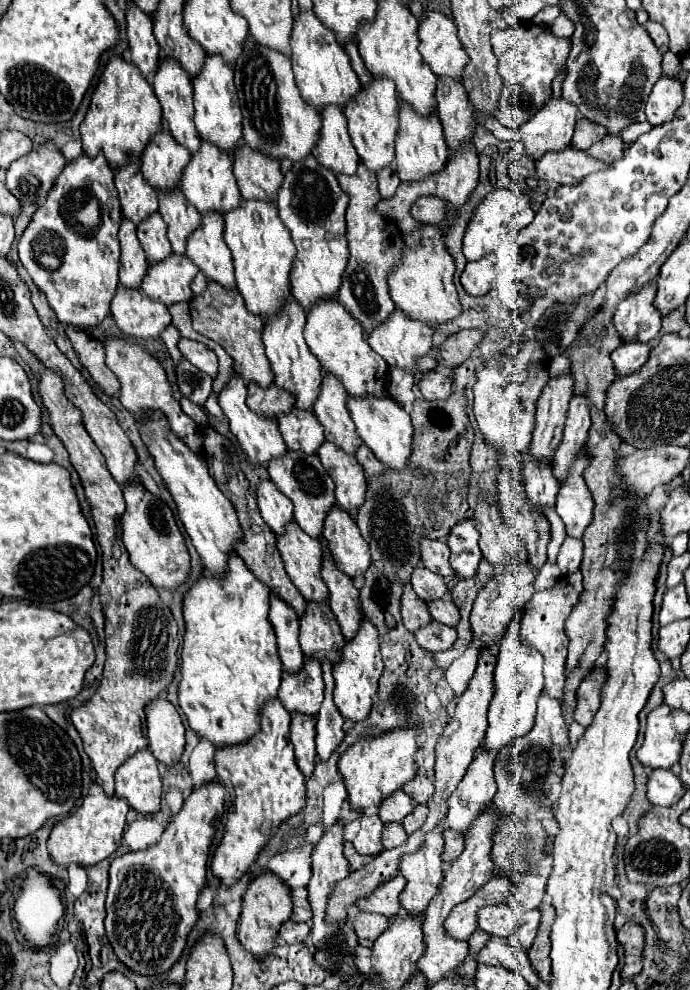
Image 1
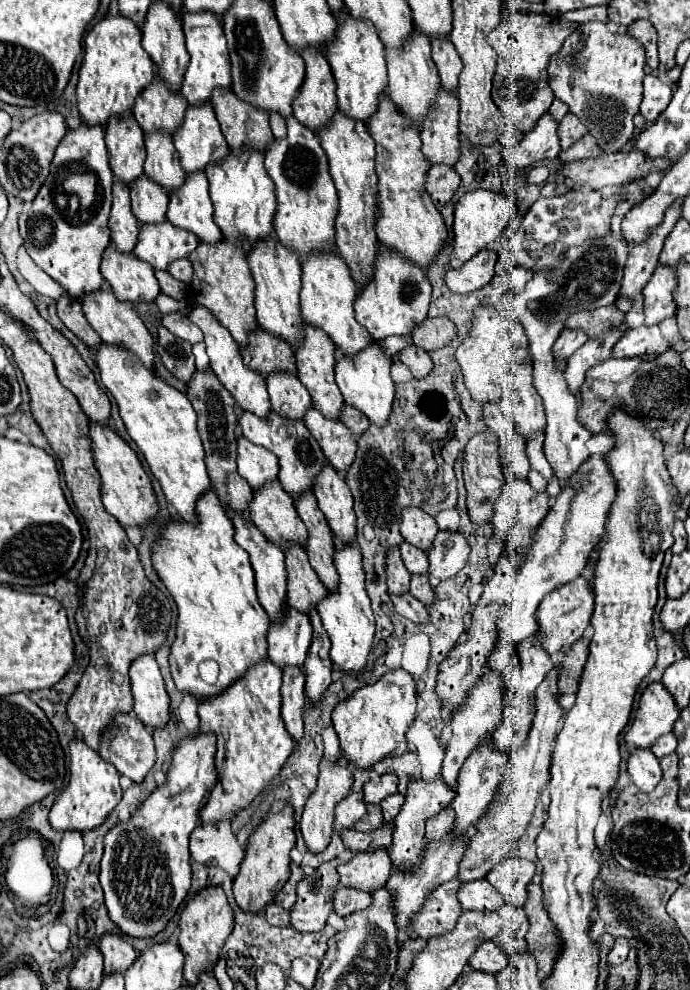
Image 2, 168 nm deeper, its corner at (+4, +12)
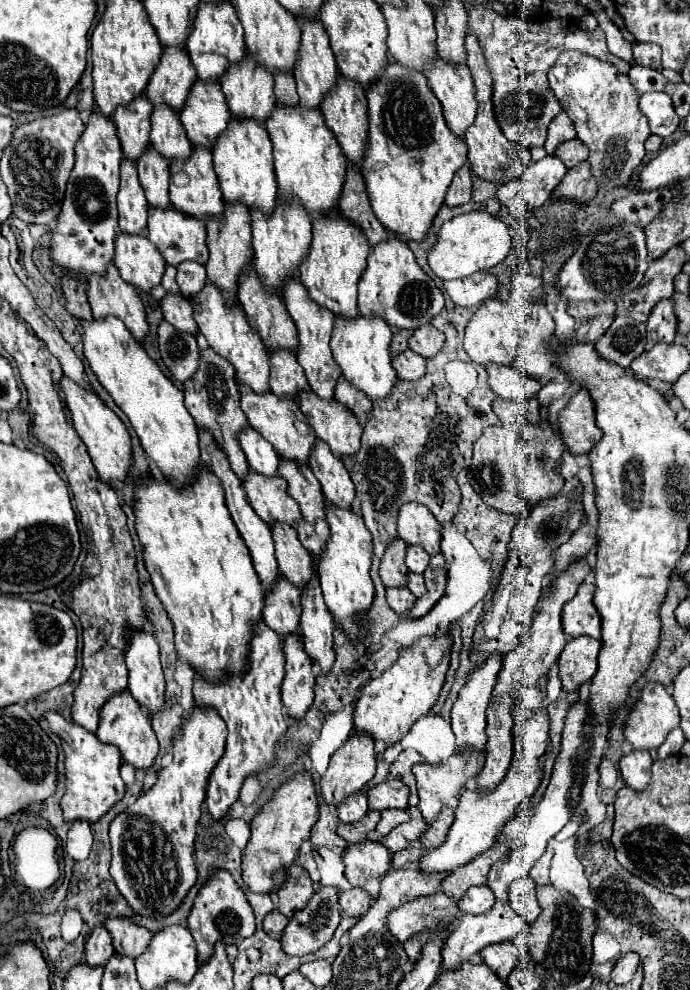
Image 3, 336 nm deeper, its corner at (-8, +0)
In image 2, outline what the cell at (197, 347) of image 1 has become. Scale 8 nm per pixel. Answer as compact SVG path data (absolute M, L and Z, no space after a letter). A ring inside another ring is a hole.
M181 312L165 314L165 316L163 316L163 326L165 326L169 332L173 332L175 336L189 340L191 344L203 340L203 332L201 332L185 314L181 314Z

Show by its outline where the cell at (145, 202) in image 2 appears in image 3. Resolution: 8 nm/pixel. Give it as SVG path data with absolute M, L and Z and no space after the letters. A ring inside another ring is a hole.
M147 152L147 156L143 156L143 160L139 160L137 164L137 172L139 172L139 182L145 190L147 202L153 208L161 208L161 210L171 208L167 164L163 164L163 160L155 156L155 152Z

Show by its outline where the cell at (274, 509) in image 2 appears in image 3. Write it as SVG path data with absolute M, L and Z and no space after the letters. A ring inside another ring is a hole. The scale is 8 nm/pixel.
M249 472L247 484L243 484L243 488L255 514L263 518L269 526L273 526L275 522L297 526L303 520L299 506L289 496L287 482L281 476L277 476L275 480L269 480L267 476Z

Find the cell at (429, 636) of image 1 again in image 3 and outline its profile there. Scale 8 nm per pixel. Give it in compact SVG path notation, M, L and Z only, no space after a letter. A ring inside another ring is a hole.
M387 588L387 602L401 618L409 616L409 610L413 608L415 600L417 598L407 588Z

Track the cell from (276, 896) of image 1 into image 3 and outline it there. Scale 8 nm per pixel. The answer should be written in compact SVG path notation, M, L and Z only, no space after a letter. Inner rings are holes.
M295 774L285 782L267 802L251 822L251 840L243 850L243 882L255 894L271 894L277 872L287 872L287 866L293 864L301 844L309 840L309 832L317 822L317 794L311 776Z

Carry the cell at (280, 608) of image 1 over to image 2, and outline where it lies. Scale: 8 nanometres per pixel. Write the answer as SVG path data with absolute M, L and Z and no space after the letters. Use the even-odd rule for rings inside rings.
M231 520L231 522L235 526L235 542L249 554L249 560L251 560L251 566L255 572L255 586L257 586L259 604L265 608L269 618L277 622L283 618L285 596L287 596L285 554L283 554L283 550L275 548L275 544L271 544L267 540L267 536L263 536L263 532L259 532L259 528L255 528L255 524L243 524L243 520Z

